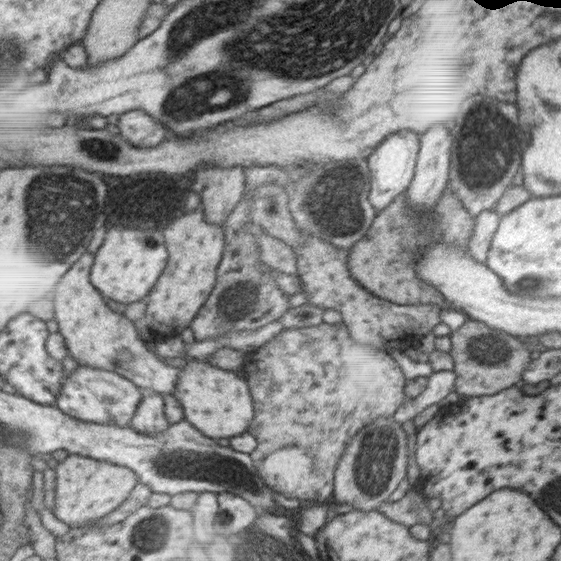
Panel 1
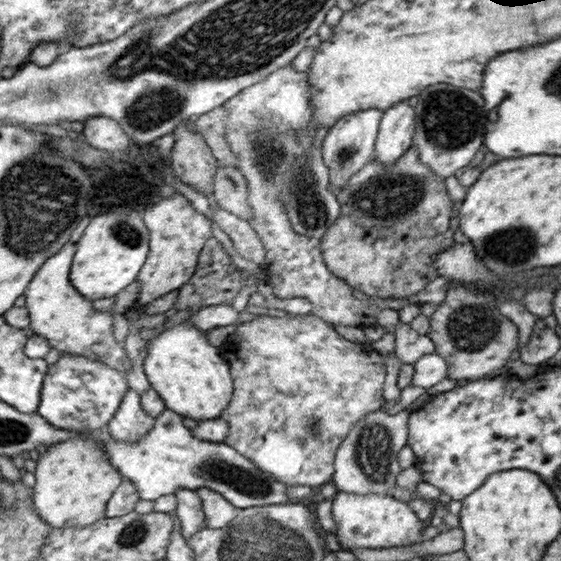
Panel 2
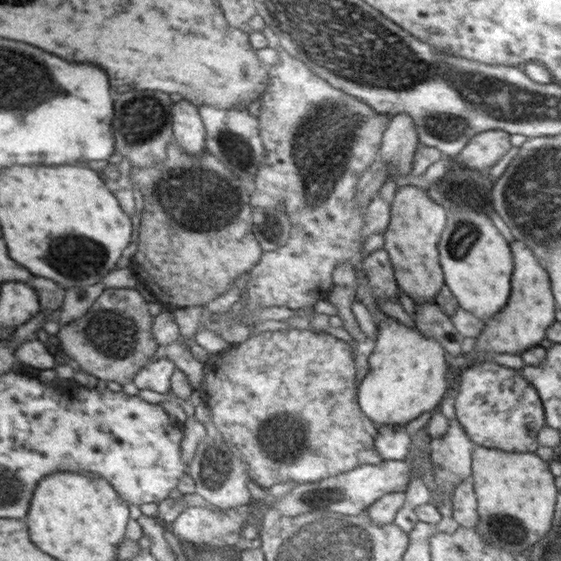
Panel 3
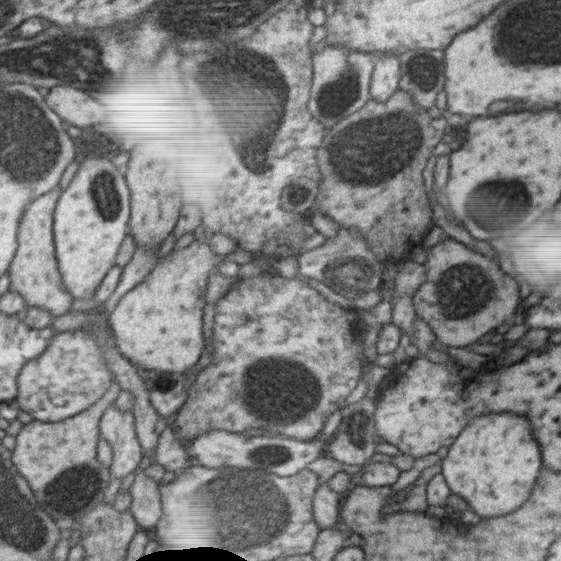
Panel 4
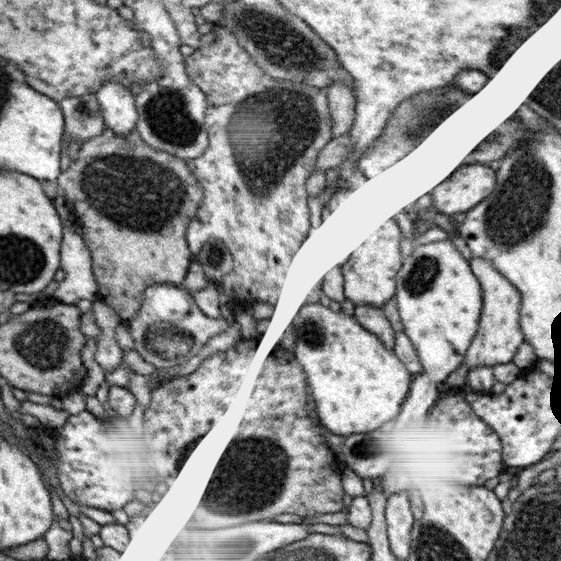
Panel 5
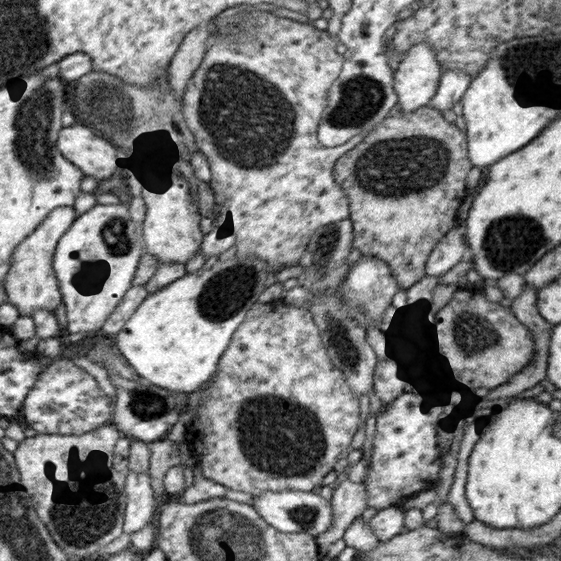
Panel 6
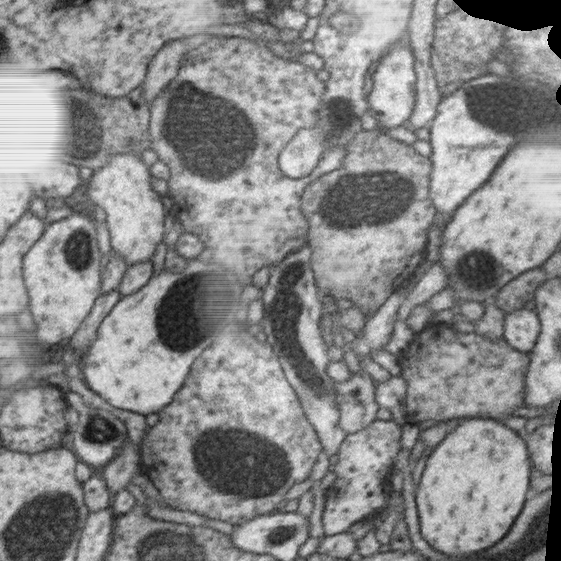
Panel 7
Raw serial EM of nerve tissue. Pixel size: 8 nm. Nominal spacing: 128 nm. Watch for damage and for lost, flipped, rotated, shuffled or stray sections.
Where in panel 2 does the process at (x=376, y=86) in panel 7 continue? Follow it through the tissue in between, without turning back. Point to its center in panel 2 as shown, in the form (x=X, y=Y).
(x=397, y=132)

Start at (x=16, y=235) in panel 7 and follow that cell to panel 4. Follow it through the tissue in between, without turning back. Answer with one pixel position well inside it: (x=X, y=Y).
(x=35, y=273)

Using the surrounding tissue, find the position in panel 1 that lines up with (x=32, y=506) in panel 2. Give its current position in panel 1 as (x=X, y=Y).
(x=44, y=510)

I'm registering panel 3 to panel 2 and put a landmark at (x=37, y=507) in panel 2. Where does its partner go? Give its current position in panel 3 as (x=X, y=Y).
(x=553, y=519)

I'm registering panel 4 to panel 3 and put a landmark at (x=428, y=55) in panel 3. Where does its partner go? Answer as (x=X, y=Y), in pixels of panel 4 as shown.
(x=143, y=9)

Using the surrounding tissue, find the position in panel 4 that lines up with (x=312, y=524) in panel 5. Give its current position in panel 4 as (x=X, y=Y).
(x=209, y=452)

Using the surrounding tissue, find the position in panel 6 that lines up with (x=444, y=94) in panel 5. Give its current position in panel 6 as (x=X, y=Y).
(x=91, y=78)

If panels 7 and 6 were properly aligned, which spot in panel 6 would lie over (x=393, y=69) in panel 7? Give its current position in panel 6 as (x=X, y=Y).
(x=419, y=41)

